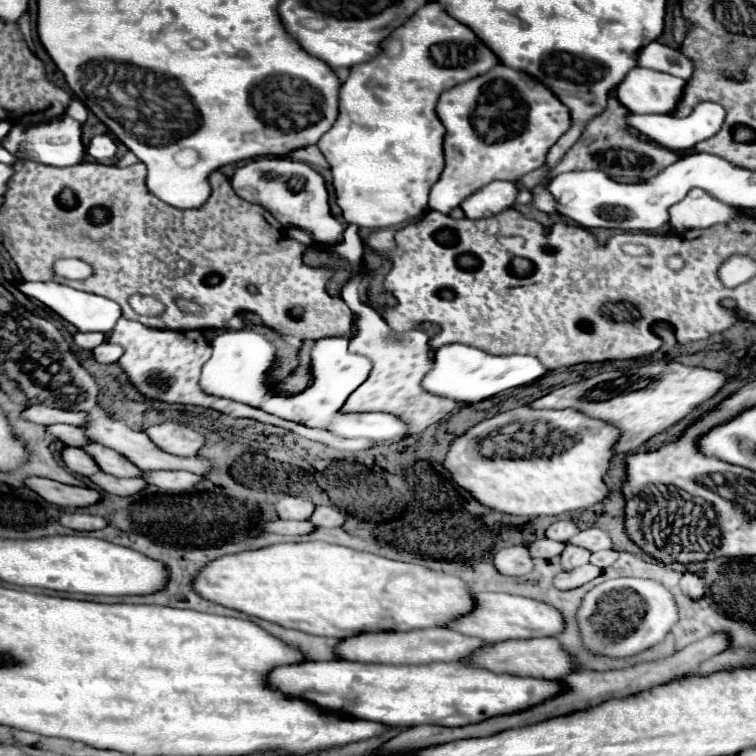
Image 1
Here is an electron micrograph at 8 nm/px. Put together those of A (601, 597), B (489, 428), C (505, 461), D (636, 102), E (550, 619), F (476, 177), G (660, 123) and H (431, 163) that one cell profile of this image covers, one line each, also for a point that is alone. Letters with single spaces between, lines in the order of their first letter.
A
B C
D
E
F
G
H

